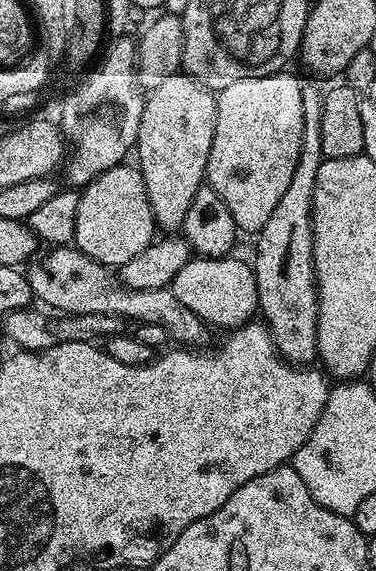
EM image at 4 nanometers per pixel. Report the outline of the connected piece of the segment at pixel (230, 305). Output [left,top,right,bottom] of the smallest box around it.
[170,255,258,331]

